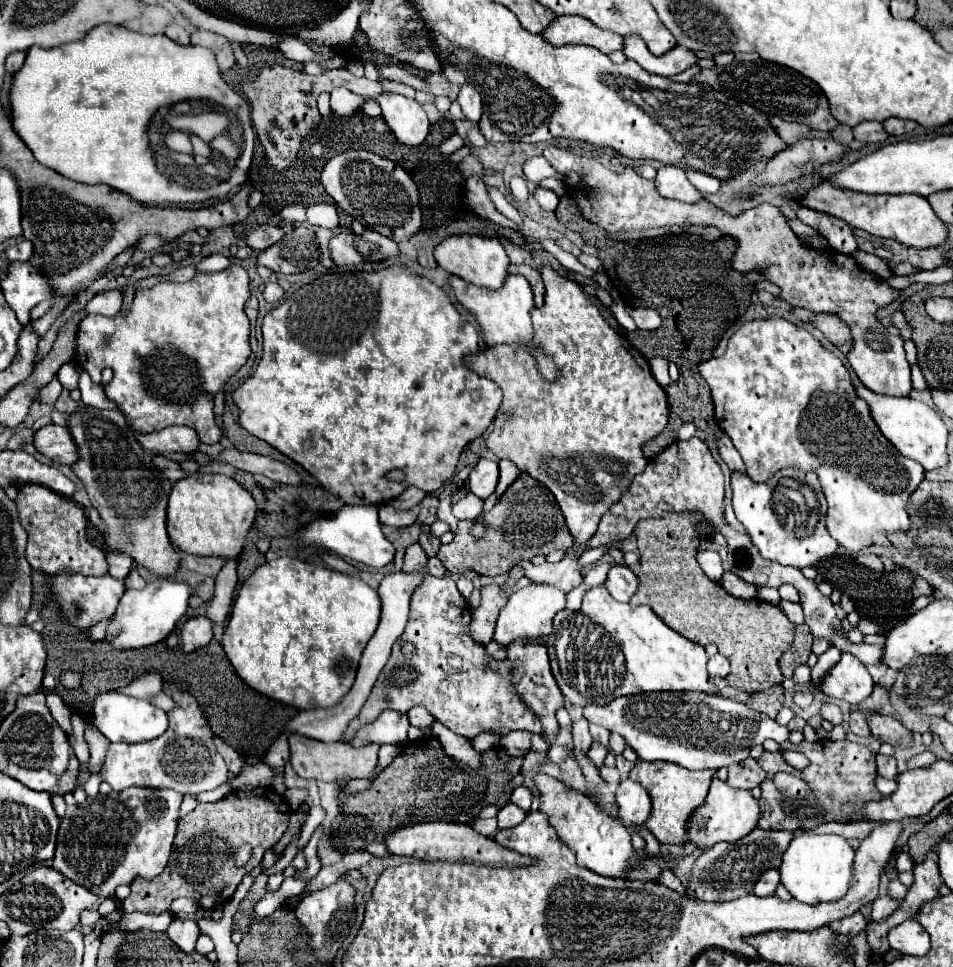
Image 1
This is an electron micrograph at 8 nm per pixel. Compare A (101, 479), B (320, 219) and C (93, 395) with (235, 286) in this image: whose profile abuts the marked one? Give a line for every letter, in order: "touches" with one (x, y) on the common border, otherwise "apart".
A: touches (122, 412)
B: apart
C: touches (98, 384)

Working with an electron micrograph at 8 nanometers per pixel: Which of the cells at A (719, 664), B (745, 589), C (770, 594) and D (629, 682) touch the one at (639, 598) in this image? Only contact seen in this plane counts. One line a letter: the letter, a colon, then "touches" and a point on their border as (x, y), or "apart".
A: touches (729, 663)
B: touches (735, 596)
C: touches (766, 602)
D: touches (667, 624)

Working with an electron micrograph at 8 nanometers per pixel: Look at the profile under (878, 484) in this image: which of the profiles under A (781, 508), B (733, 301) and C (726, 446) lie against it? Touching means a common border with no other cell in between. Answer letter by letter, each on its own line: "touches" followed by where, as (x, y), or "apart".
A: touches (820, 488)
B: touches (707, 385)
C: touches (734, 448)

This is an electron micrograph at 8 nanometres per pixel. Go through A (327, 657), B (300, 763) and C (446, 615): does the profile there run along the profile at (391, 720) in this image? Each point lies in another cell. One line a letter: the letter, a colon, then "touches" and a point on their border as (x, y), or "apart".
A: apart
B: touches (364, 744)
C: touches (376, 718)

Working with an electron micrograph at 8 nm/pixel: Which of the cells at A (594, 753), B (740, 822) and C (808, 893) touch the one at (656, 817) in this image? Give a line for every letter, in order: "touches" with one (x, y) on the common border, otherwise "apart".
A: apart
B: touches (697, 808)
C: apart

